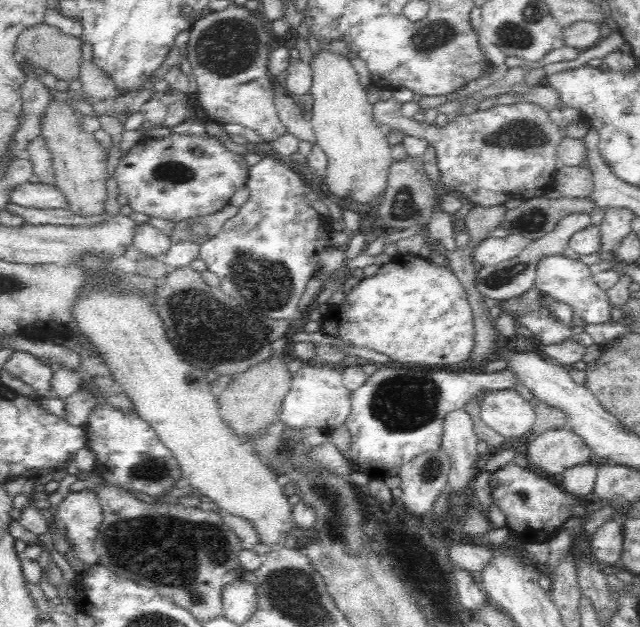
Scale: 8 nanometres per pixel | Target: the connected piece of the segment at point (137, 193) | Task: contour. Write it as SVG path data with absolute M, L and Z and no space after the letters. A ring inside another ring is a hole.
M174 133L169 138L161 138L161 140L142 138L135 147L120 158L113 176L119 192L127 197L127 205L135 213L175 223L187 218L220 212L230 204L235 191L246 184L249 169L245 156L229 151L222 142L213 136Z

